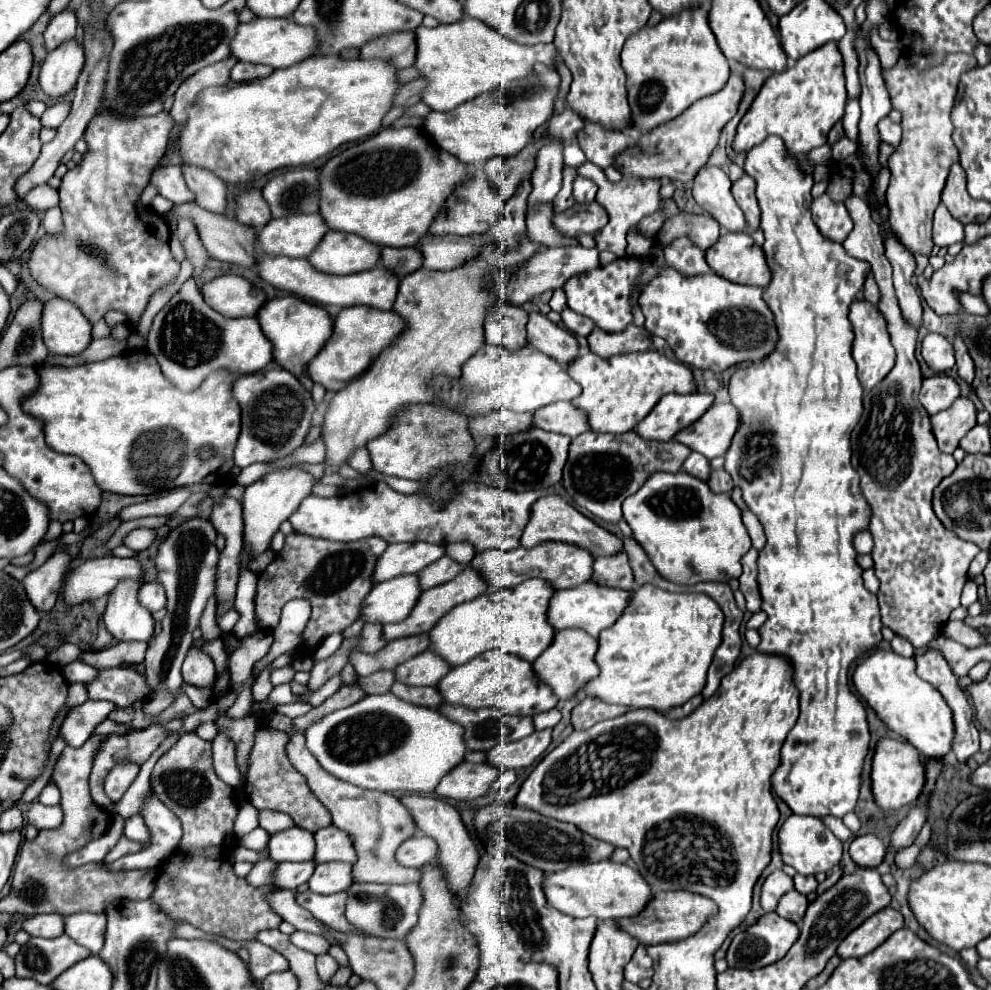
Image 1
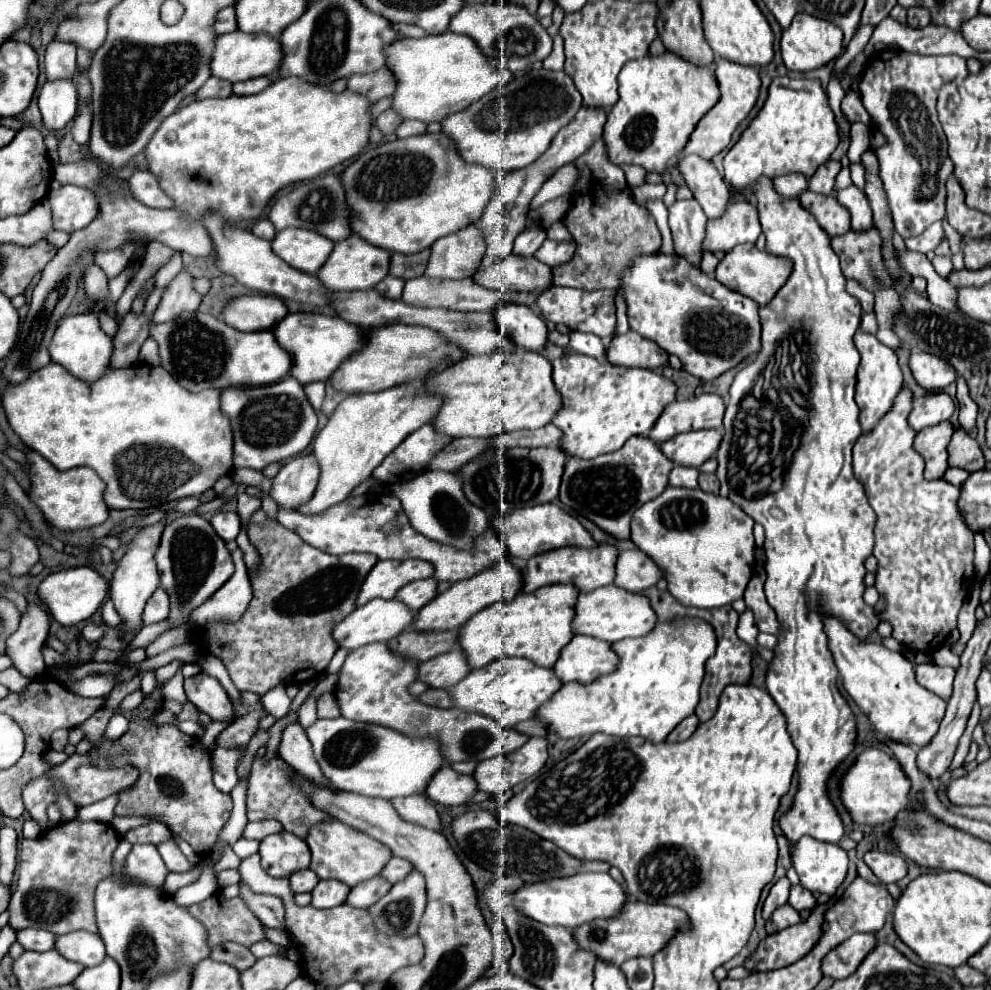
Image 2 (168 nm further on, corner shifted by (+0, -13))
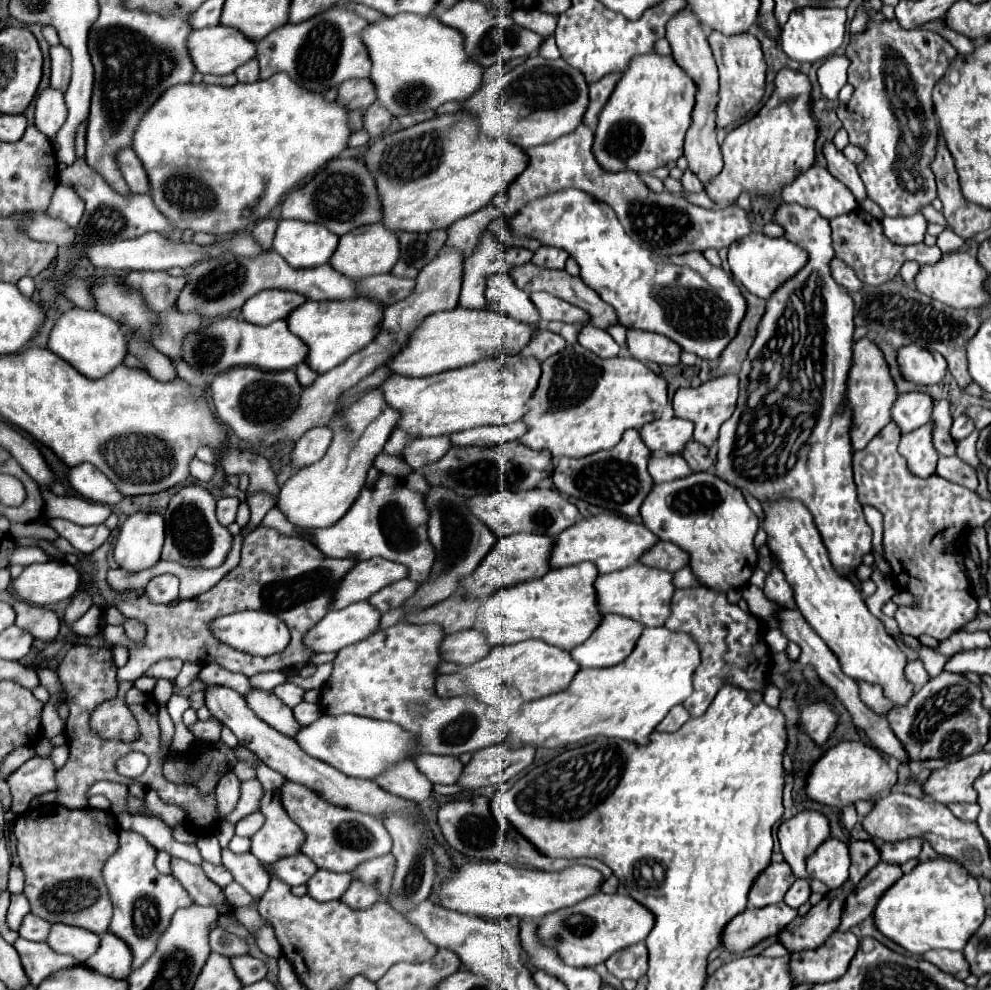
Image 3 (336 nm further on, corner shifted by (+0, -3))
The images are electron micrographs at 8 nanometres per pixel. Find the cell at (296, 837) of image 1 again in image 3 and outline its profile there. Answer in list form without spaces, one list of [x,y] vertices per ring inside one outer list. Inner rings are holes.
[[[237,746],[235,750],[237,750],[239,760],[253,760],[253,762],[257,762],[257,780],[263,784],[263,792],[265,792],[263,798],[261,798],[261,812],[265,816],[265,824],[263,824],[263,828],[259,832],[255,832],[251,836],[251,842],[253,842],[251,844],[251,854],[257,856],[261,864],[273,864],[273,862],[281,860],[283,856],[287,858],[287,856],[299,854],[301,846],[305,842],[305,832],[287,816],[287,812],[285,812],[283,804],[281,804],[281,786],[283,786],[285,778],[281,774],[275,774],[263,762],[259,762],[251,750],[247,750],[243,746]]]

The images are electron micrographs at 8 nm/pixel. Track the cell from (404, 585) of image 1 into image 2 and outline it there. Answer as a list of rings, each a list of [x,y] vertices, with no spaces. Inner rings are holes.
[[[371,600],[361,608],[355,608],[347,618],[343,618],[343,622],[339,622],[333,630],[333,638],[337,642],[339,648],[345,650],[355,650],[361,648],[365,644],[371,642],[389,642],[391,638],[395,638],[401,630],[405,630],[413,620],[413,614],[409,612],[409,608],[399,602],[399,600]]]

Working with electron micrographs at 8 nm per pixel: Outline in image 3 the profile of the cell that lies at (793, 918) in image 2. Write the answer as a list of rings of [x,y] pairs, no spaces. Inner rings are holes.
[[[785,902],[771,904],[767,908],[747,908],[747,912],[735,916],[735,920],[727,924],[723,932],[723,944],[727,950],[741,954],[763,938],[779,934],[795,916],[797,910]]]

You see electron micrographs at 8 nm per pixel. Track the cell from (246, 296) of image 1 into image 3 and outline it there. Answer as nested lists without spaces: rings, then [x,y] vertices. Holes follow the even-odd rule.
[[[267,290],[255,294],[241,308],[241,314],[251,324],[271,324],[289,316],[293,308],[303,304],[307,298],[287,290]]]

